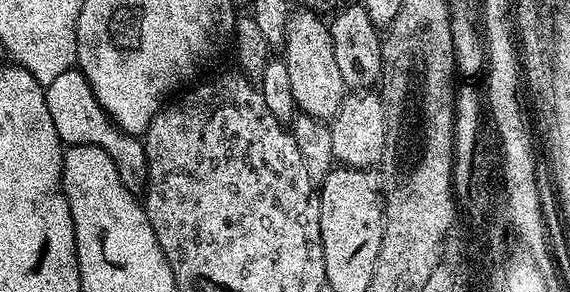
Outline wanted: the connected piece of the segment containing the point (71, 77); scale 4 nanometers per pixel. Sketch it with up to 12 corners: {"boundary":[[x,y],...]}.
{"boundary":[[76,67],[44,88],[64,146],[100,146],[133,194],[146,188],[143,142],[124,132]]}

